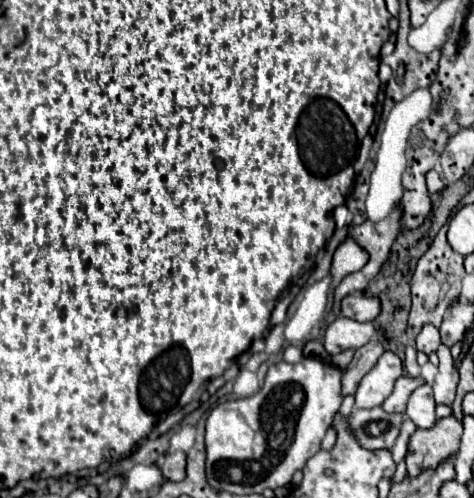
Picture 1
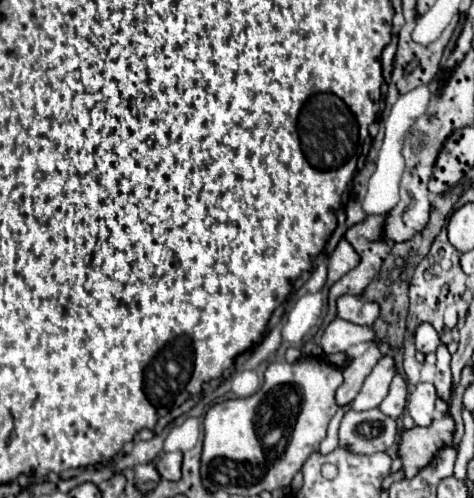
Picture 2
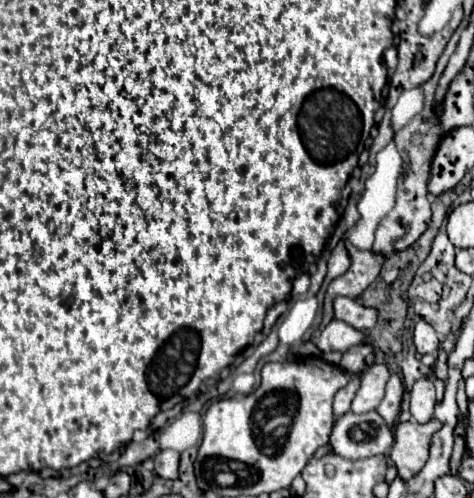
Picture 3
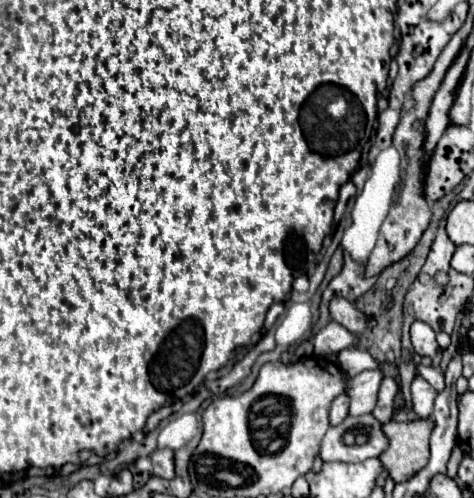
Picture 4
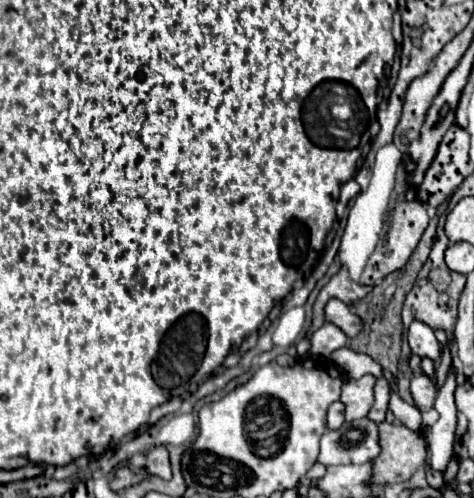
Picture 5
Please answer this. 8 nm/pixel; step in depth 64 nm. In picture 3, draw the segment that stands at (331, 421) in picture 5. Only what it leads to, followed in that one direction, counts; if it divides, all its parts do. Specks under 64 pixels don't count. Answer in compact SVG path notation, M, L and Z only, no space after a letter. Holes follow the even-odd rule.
M350 374L348 386L344 386L344 388L334 396L334 420L340 420L340 418L350 410L350 402L352 402L352 398L354 398L354 392L356 392L358 384L360 384L358 374Z

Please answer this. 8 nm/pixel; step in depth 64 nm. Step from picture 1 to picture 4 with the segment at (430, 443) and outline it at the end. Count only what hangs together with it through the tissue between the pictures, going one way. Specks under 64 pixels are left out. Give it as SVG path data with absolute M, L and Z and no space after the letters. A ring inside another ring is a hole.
M422 418L414 422L382 424L390 446L380 454L380 462L394 482L406 482L426 466L432 426L430 420Z

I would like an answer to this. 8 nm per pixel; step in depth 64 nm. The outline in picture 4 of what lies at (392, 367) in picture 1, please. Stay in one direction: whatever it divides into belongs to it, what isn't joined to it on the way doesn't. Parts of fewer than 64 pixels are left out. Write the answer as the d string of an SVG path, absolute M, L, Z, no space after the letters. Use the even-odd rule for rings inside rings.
M366 370L348 380L346 394L350 398L350 410L348 410L350 416L362 416L372 412L372 408L376 406L378 386L382 378L384 376L380 370Z

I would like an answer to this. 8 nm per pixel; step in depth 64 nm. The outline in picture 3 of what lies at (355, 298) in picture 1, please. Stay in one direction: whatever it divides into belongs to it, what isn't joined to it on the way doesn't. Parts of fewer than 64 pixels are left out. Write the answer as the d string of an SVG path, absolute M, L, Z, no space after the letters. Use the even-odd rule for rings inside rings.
M338 296L334 300L334 318L350 324L356 330L370 330L376 326L376 310L366 308L352 298Z

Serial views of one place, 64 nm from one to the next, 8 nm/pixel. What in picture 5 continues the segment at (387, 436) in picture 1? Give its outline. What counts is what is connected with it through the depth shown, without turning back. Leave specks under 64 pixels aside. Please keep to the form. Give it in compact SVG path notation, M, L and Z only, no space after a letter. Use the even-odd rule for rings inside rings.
M362 418L344 422L338 430L326 430L320 440L320 464L364 464L380 454L378 424Z

